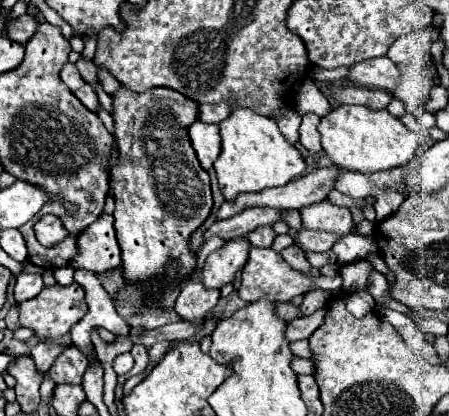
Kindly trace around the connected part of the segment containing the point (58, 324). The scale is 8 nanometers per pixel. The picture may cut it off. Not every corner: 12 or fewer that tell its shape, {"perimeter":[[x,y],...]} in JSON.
{"perimeter":[[54,284],[18,304],[40,340],[68,334],[88,312],[80,284]]}

